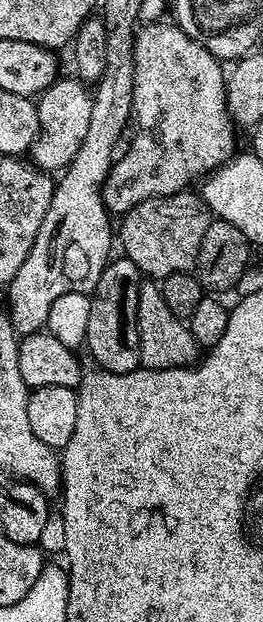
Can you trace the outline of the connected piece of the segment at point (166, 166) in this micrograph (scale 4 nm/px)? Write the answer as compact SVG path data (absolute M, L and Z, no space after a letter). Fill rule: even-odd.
M176 23L149 24L144 28L145 25L136 33L133 41L135 74L131 120L135 128L137 124L137 133L134 134L129 149L125 153L122 151L114 159L113 169L109 171L105 185L101 187L101 200L111 214L130 212L136 204L151 196L176 196L188 189L192 180L200 181L219 165L232 160L235 155L235 125L225 106L227 72L222 61L199 46L199 42L191 39Z

